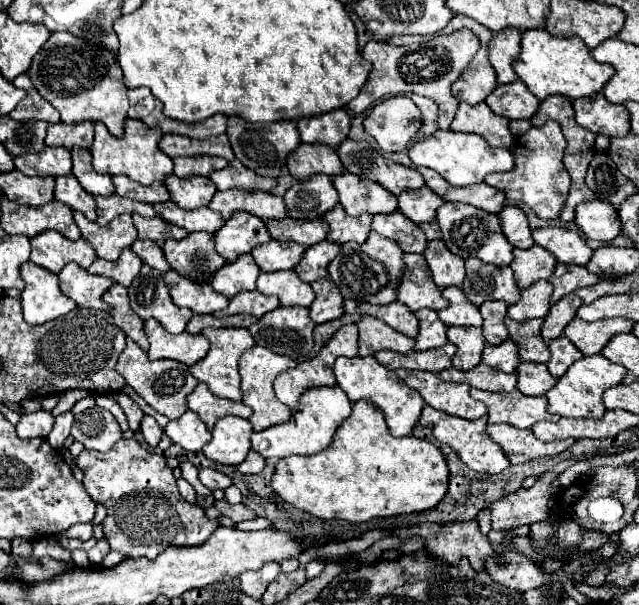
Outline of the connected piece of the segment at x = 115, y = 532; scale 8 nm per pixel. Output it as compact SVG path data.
M135 438L119 440L109 452L83 450L77 458L77 466L83 470L83 486L95 502L103 502L107 518L103 520L103 532L111 550L129 558L155 558L167 546L199 546L219 520L205 516L199 504L189 504L177 490L173 470L165 464L165 456L143 448Z

